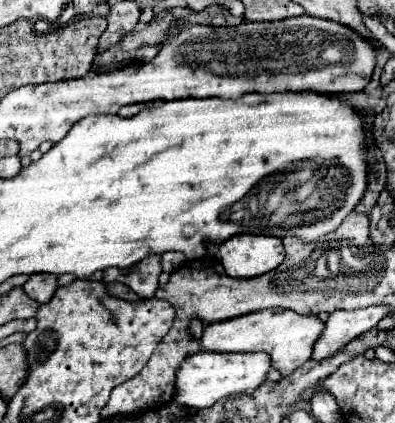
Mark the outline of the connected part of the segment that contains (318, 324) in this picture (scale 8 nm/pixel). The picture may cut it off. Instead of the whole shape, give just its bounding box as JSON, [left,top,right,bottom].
[201,309,325,377]

